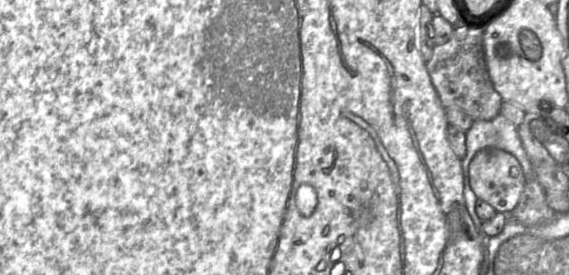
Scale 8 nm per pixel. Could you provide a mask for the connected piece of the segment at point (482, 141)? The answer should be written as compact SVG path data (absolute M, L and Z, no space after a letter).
M501 113L498 114L492 120L475 120L473 122L472 126L470 127L470 129L466 131L465 135L466 135L466 155L461 160L463 176L464 176L464 180L463 180L463 182L464 182L464 198L465 198L465 202L466 202L468 212L470 213L471 218L472 218L476 228L482 234L483 239L485 239L485 235L482 232L482 222L483 221L478 217L477 212L476 212L477 196L475 195L474 191L472 190L472 188L470 186L470 181L469 181L469 165L470 165L470 162L472 161L472 159L474 158L475 154L479 150L484 149L484 148L497 148L497 149L502 149L502 150L505 150L505 151L509 152L510 154L514 155L517 158L517 160L519 161L519 163L521 164L524 175L526 177L526 182L528 181L529 178L534 177L533 166L532 166L532 164L530 162L530 159L527 156L527 153L526 153L526 151L523 147L521 138L520 138L519 133L518 133L517 126L514 125L510 120L508 120Z

